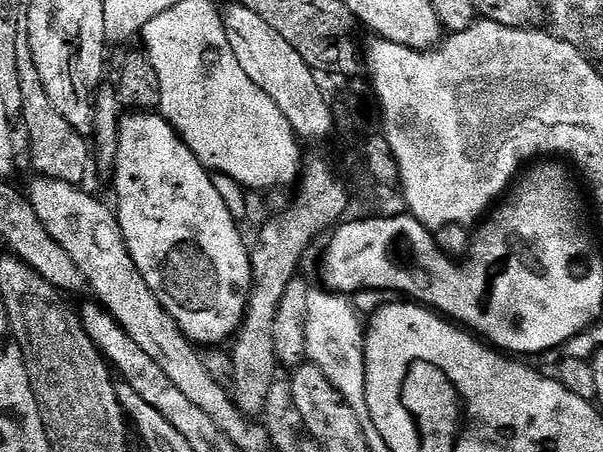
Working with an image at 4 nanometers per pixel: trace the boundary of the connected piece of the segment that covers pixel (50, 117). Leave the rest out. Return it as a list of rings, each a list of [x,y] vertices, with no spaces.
[[[26,41],[18,45],[18,78],[22,85],[22,109],[19,118],[24,119],[24,131],[28,134],[28,155],[32,158],[32,167],[36,170],[37,176],[45,179],[57,179],[67,183],[83,184],[84,166],[90,163],[90,143],[85,136],[76,132],[74,125],[54,109],[54,101],[46,93],[46,85],[42,85],[42,76],[38,73],[38,65],[34,65],[34,53]]]

